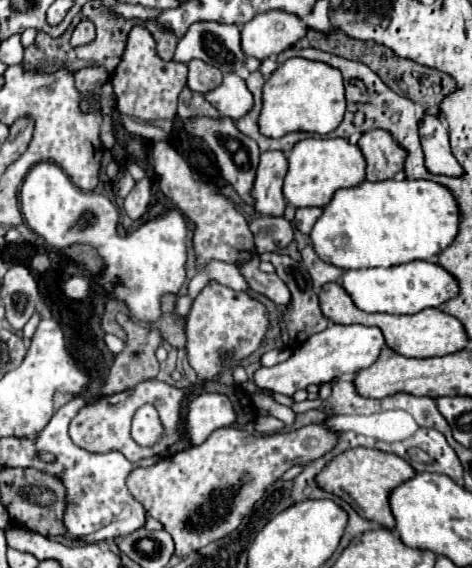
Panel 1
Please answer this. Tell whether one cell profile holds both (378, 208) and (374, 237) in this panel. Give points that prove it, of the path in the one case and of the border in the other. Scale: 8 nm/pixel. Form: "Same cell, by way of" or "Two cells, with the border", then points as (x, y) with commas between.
Same cell, by way of (372, 221)

